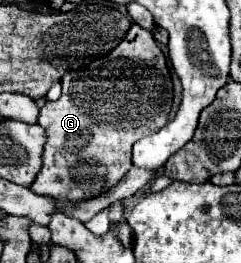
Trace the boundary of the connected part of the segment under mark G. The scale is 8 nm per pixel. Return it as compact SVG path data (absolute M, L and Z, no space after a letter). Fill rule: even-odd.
M133 25L127 37L109 55L93 61L85 69L65 73L61 83L63 95L57 101L47 101L39 113L39 125L47 133L47 145L43 151L43 169L31 189L37 195L55 197L55 201L77 203L99 197L119 183L121 177L133 167L133 143L167 125L173 101L173 83L163 51L155 43L151 31L139 25Z

